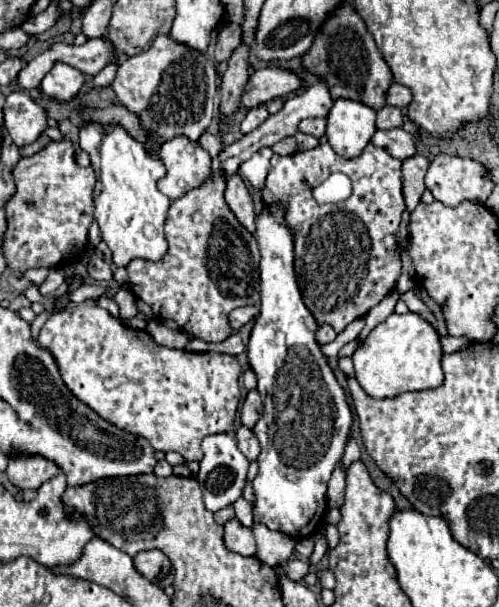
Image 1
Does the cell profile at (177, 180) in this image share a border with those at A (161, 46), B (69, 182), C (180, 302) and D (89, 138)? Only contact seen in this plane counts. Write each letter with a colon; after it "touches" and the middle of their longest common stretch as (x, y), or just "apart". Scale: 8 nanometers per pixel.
A: touches (174, 137)
B: apart
C: touches (188, 191)
D: touches (162, 177)

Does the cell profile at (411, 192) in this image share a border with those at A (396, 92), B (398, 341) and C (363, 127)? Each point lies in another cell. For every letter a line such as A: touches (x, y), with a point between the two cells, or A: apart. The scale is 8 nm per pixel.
A: apart
B: apart
C: apart

